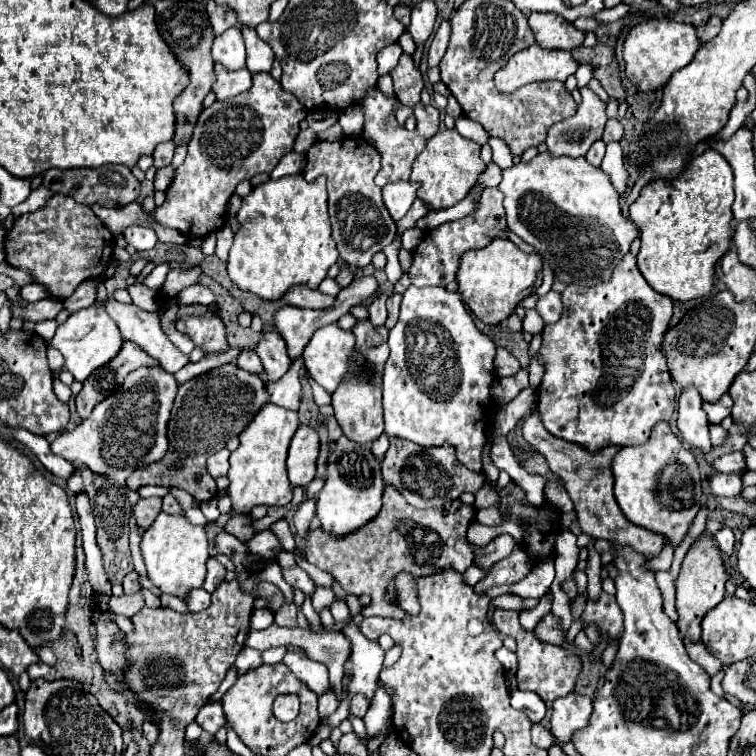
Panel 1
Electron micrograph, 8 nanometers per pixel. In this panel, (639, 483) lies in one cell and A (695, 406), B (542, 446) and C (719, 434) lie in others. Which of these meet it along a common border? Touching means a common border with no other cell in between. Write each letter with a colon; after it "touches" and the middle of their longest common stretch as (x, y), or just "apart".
A: touches (686, 446)
B: touches (620, 507)
C: apart

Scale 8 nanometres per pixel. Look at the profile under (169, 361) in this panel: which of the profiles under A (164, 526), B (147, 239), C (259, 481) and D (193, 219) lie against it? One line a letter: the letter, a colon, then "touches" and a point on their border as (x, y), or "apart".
A: apart
B: apart
C: apart
D: apart

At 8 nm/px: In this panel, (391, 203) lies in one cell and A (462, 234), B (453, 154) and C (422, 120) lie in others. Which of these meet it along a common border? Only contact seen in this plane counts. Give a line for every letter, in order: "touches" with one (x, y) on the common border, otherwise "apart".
A: apart
B: touches (417, 186)
C: touches (394, 181)

